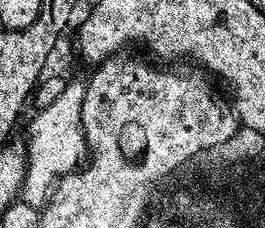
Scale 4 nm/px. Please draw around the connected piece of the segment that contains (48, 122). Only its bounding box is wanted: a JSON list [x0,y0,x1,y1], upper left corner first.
[20,80,86,207]

